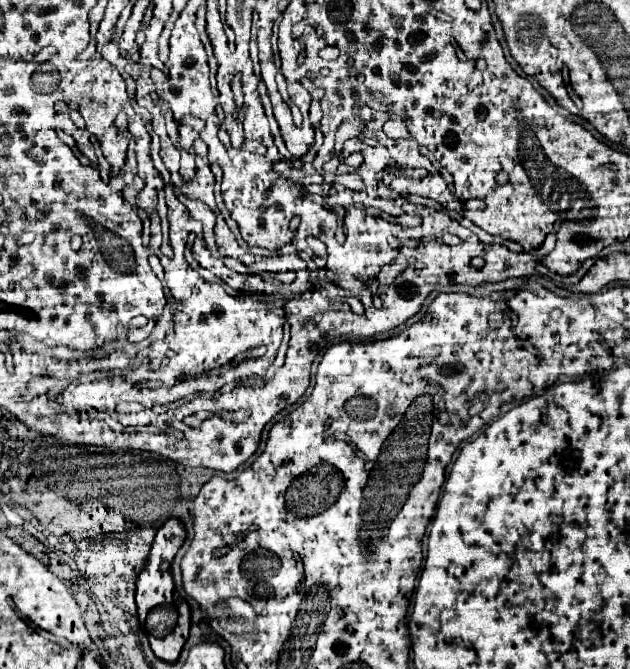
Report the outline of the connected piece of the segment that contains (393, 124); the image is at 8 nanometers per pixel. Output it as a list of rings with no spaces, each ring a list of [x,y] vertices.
[[[391,113],[389,120],[384,124],[383,131],[392,140],[401,137],[401,132],[405,132],[405,122],[400,116]]]

